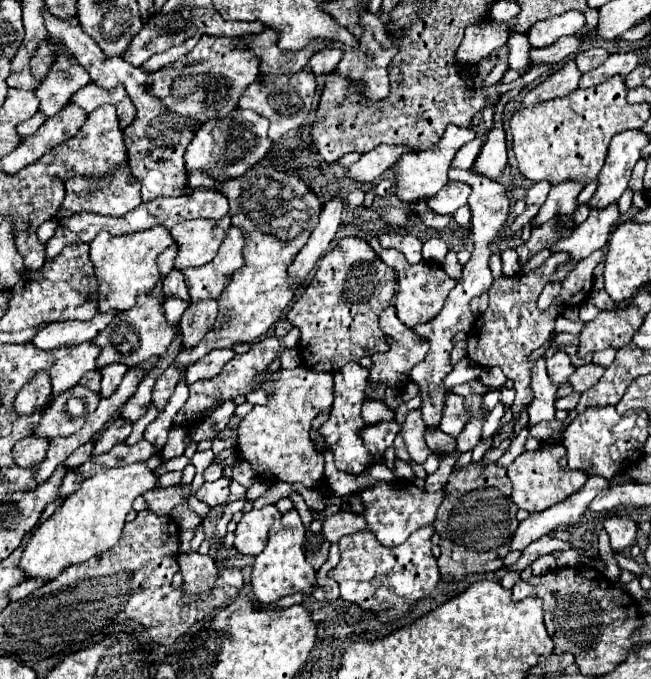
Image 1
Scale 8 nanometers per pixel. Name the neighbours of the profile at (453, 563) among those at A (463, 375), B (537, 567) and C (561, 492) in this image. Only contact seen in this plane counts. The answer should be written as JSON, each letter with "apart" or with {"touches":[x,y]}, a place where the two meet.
{"A":"apart","B":"apart","C":{"touches":[511,490]}}

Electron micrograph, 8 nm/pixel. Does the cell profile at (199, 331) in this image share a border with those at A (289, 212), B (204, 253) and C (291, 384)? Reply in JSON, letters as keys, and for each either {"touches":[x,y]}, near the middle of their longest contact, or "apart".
{"A":{"touches":[208,331]},"B":"apart","C":"apart"}

